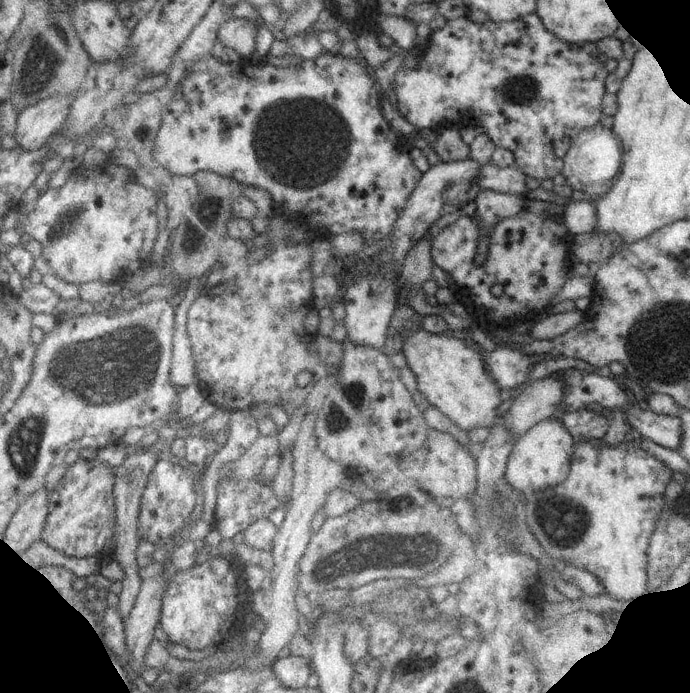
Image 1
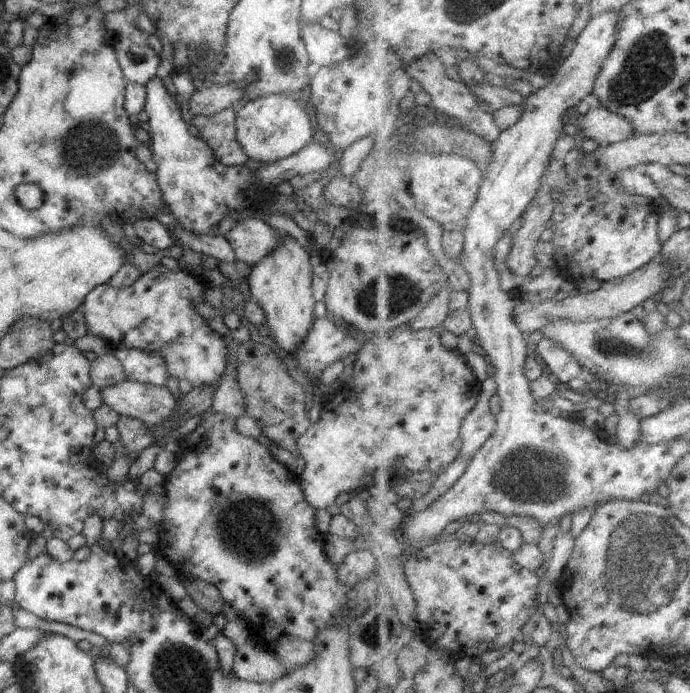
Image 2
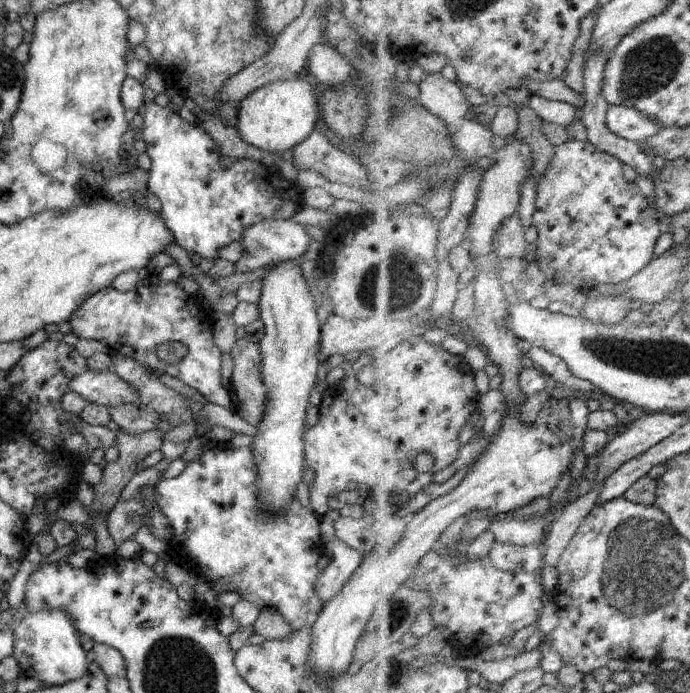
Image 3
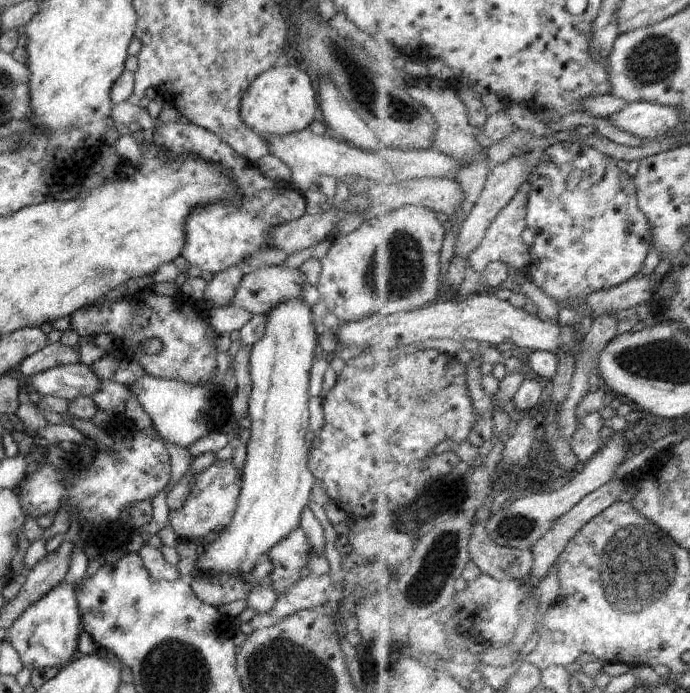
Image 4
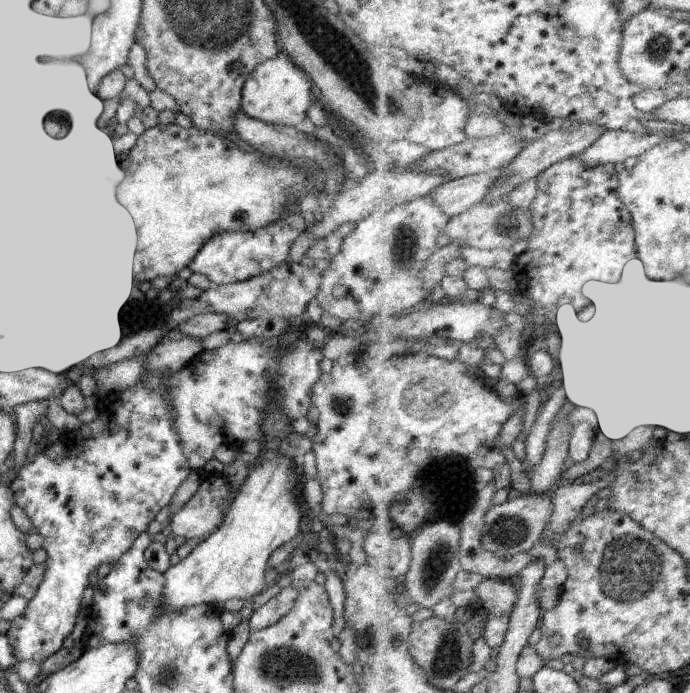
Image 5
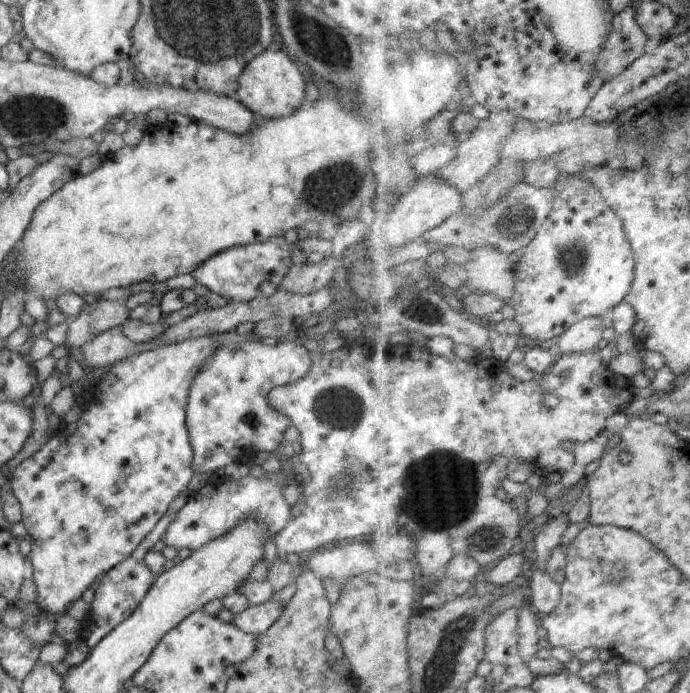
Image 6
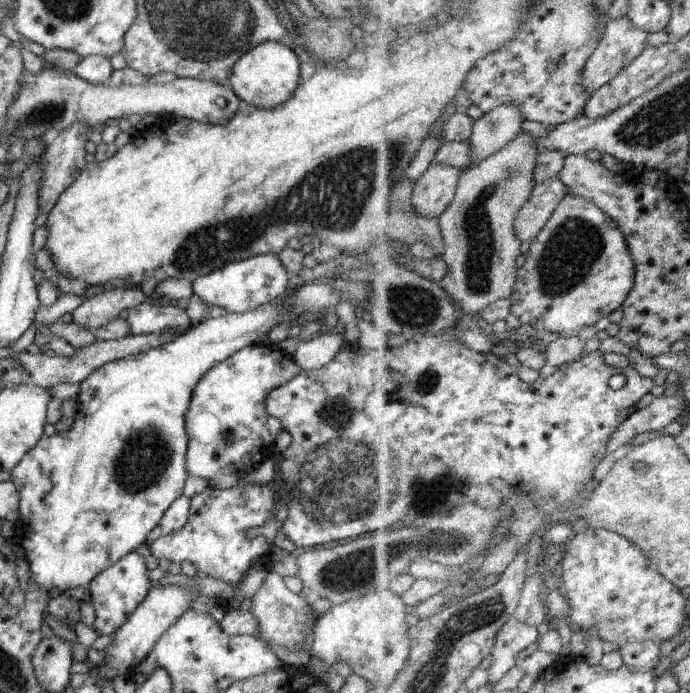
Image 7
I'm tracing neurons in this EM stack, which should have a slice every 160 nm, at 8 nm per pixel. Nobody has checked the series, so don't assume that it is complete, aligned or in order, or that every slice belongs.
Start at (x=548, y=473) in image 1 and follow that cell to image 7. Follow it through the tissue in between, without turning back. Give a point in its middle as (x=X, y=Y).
(x=268, y=75)

